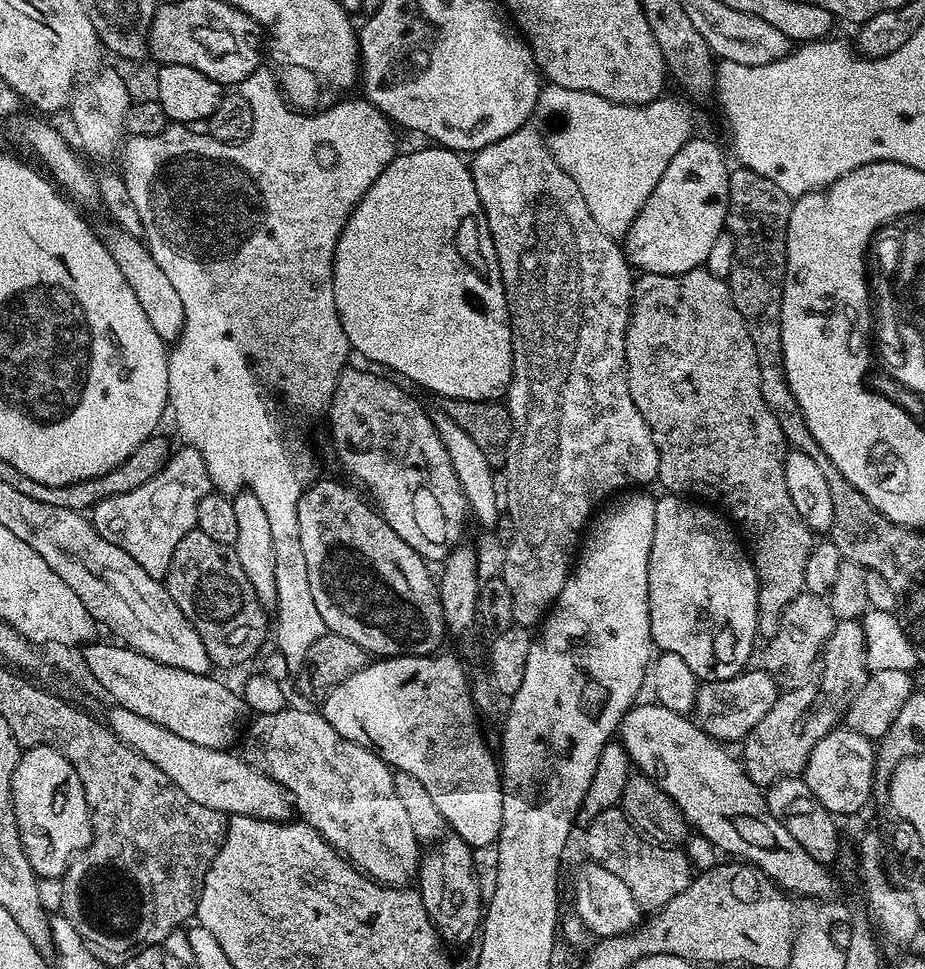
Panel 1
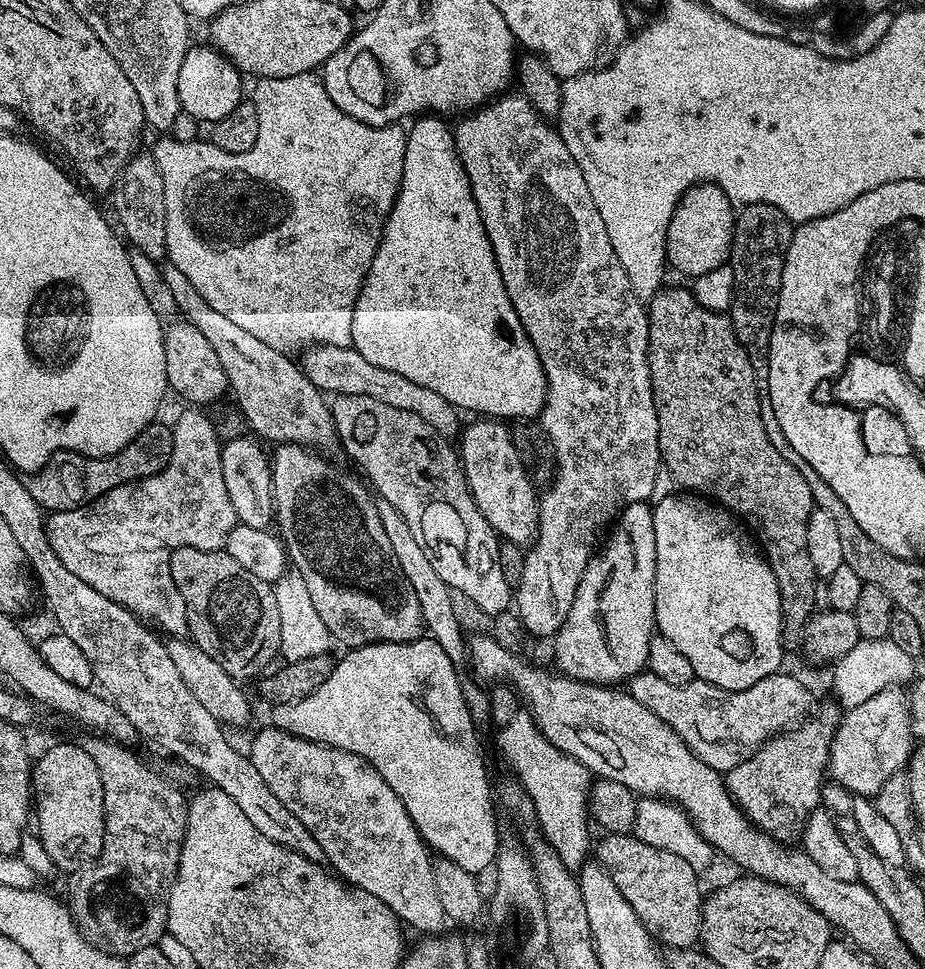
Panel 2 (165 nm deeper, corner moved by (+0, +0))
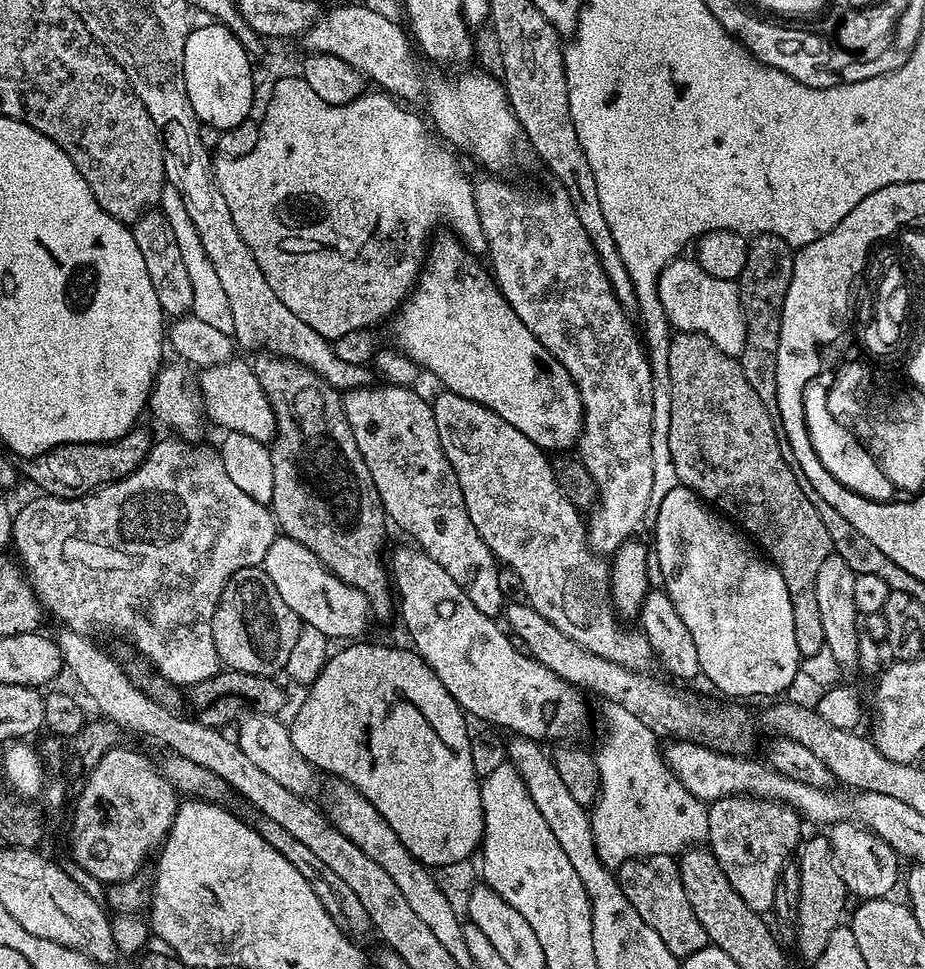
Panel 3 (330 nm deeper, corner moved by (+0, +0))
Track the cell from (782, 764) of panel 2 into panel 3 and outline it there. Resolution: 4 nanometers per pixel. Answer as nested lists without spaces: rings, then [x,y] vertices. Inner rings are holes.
[[[727,796],[722,800],[714,800],[708,804],[708,839],[707,847],[712,849],[714,858],[722,866],[726,878],[730,878],[730,886],[738,890],[738,898],[750,906],[750,910],[761,914],[772,912],[772,903],[776,887],[780,881],[780,873],[784,865],[789,863],[792,851],[799,849],[802,844],[800,836],[800,813],[779,800],[757,800],[755,796]]]

